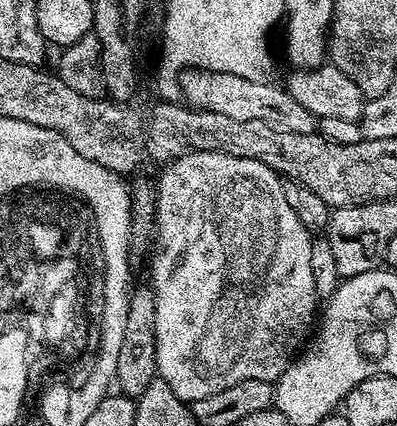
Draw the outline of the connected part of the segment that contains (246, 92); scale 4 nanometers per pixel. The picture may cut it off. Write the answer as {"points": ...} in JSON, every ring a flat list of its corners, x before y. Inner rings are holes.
{"points":[[190,69,180,74,180,97,193,109,214,111,218,115,227,115,230,119,258,119,262,123,270,123,275,129,285,129,295,133,315,133,318,129,318,119,294,95,290,95,287,88,271,85,271,80,255,81,242,79,242,75,229,73,214,73,211,69]]}

